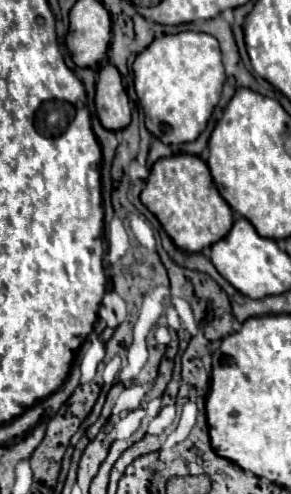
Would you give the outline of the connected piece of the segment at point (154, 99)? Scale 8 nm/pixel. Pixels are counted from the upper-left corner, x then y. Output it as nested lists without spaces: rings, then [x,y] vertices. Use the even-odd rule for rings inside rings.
[[[200,32],[166,34],[162,38],[156,38],[144,52],[136,56],[132,70],[134,70],[134,88],[146,116],[146,128],[164,144],[194,142],[200,136],[200,132],[206,128],[206,122],[210,120],[212,110],[220,100],[222,84],[226,80],[218,40],[210,34],[200,34]]]

